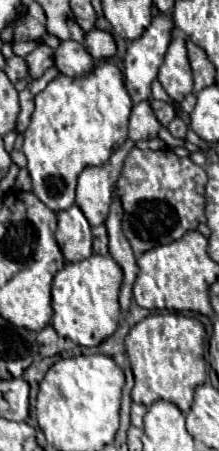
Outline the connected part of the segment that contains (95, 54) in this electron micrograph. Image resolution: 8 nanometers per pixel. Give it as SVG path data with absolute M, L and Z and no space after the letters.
M90 30L90 32L86 32L82 44L84 44L86 52L92 58L96 58L96 60L106 60L106 58L110 58L116 52L114 38L108 32L102 32L102 30Z

